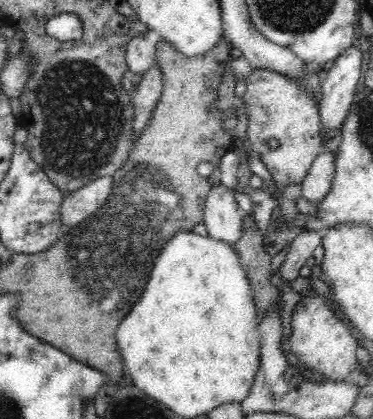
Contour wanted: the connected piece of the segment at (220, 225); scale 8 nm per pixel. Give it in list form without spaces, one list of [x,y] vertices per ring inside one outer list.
[[[221,182],[214,185],[205,198],[203,224],[208,227],[210,238],[224,242],[232,248],[236,246],[236,242],[238,242],[242,236],[243,218],[238,203],[236,203],[236,199],[234,199],[232,190],[224,187]]]

